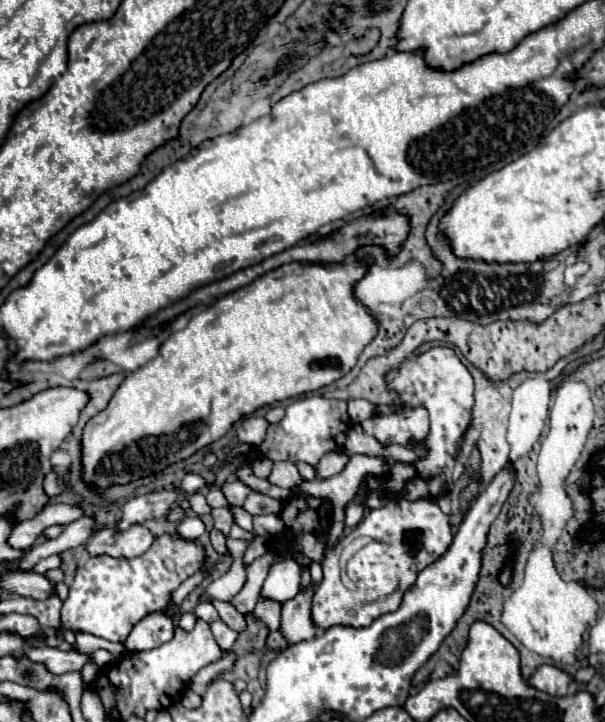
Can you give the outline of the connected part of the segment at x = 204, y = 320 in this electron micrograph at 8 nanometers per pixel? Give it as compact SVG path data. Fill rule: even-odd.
M288 262L192 316L186 328L172 332L164 340L154 360L126 376L110 404L88 420L82 434L84 480L106 488L160 472L222 438L242 416L266 404L314 392L348 374L360 352L376 336L376 316L352 292L366 272L368 264L364 262L332 266Z

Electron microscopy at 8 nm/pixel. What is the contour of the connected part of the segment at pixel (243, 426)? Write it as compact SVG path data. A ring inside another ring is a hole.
M248 416L236 426L236 434L238 434L240 442L246 442L252 448L256 448L264 440L266 428L268 428L266 418L262 418L262 416Z

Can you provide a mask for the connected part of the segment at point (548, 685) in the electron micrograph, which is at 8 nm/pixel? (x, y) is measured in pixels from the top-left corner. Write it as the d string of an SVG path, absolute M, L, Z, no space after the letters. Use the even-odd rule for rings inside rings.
M540 666L532 678L528 680L528 684L540 692L548 692L552 696L566 696L570 692L570 686L572 686L572 678L558 670L556 666Z

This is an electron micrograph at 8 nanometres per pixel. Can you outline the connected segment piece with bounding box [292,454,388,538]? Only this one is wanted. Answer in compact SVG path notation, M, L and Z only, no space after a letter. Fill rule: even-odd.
M356 454L350 458L346 468L330 480L302 482L292 488L292 494L310 494L318 498L328 498L338 510L338 524L330 528L330 536L340 538L344 530L344 510L354 500L364 476L382 476L388 472L388 462L384 458L368 458Z

